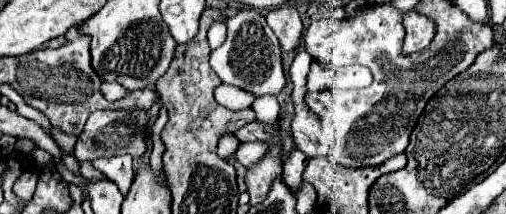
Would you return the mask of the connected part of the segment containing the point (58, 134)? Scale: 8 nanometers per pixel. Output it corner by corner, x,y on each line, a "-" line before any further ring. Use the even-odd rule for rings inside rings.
51,126
51,138
57,142
57,146
61,146
61,150
65,150
67,154
73,156
73,142
77,142
77,136
63,134
61,130
55,130
55,128

